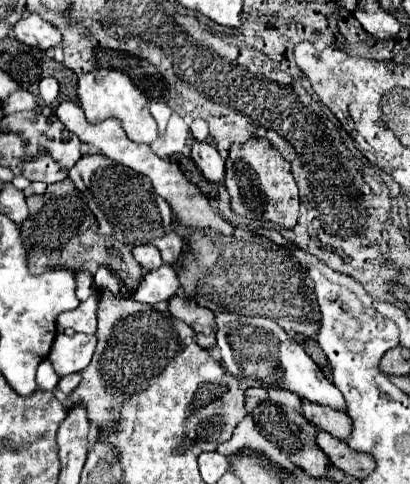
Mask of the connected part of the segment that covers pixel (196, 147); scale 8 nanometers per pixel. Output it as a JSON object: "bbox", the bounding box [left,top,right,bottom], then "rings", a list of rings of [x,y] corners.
{"bbox":[191,142,225,182],"rings":[[[193,142],[191,148],[191,158],[193,162],[199,166],[199,170],[203,172],[203,176],[211,182],[221,182],[223,174],[225,174],[225,162],[219,156],[219,152],[215,150],[215,146],[209,146],[207,142]]]}

